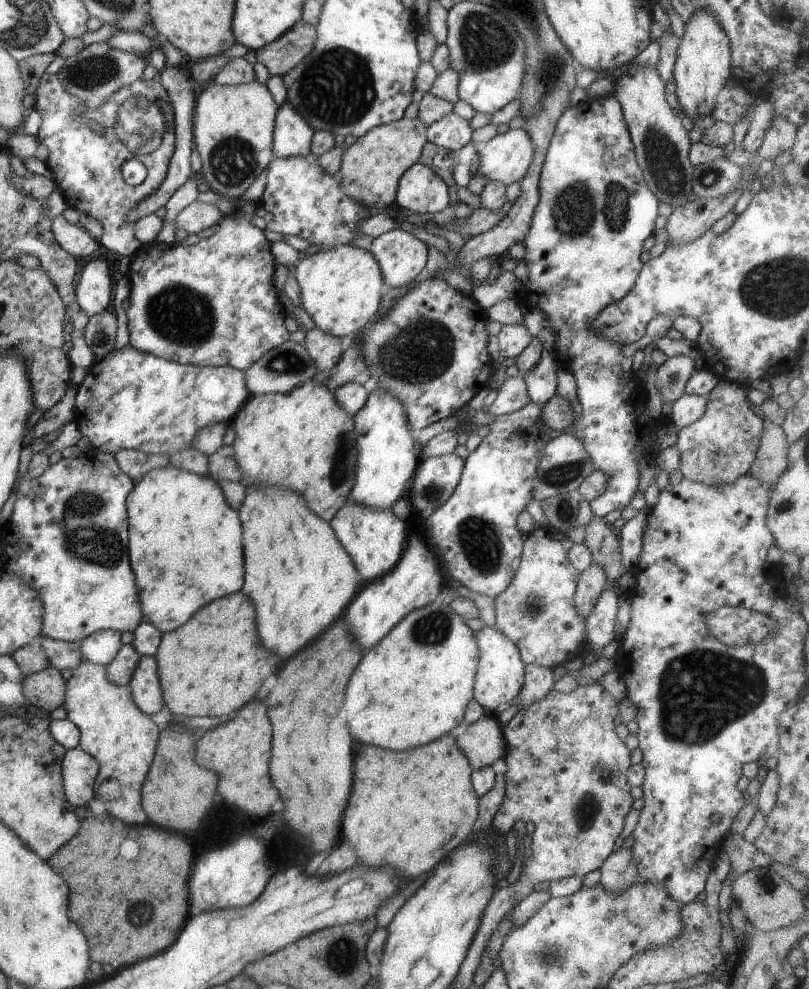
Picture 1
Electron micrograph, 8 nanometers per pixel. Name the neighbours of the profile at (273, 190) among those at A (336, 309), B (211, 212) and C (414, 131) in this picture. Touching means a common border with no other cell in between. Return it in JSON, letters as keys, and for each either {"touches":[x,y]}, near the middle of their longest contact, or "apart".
{"A":{"touches":[333,246]},"B":"apart","C":{"touches":[346,193]}}

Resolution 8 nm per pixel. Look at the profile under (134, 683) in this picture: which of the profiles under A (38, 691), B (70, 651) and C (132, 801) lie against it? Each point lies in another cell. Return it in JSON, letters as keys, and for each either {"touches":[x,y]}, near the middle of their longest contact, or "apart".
{"A":"apart","B":"apart","C":{"touches":[134,702]}}

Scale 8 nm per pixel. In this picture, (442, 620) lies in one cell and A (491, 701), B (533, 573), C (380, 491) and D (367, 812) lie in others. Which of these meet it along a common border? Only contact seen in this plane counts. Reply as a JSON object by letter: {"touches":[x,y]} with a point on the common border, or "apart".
{"A":{"touches":[476,665]},"B":"apart","C":"apart","D":{"touches":[405,749]}}

